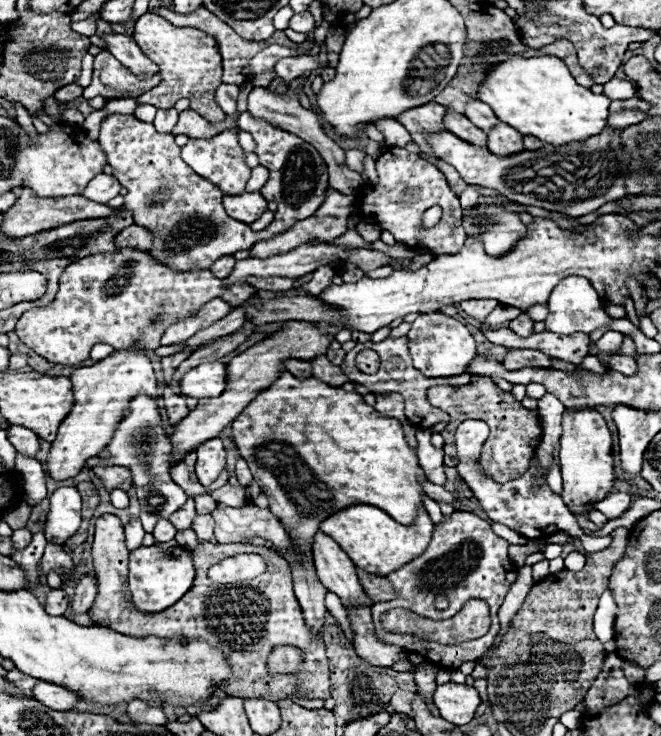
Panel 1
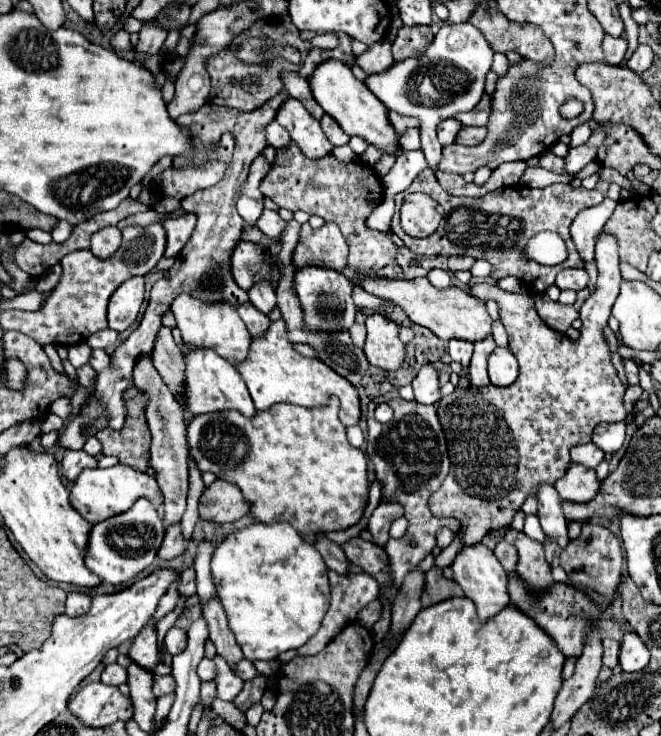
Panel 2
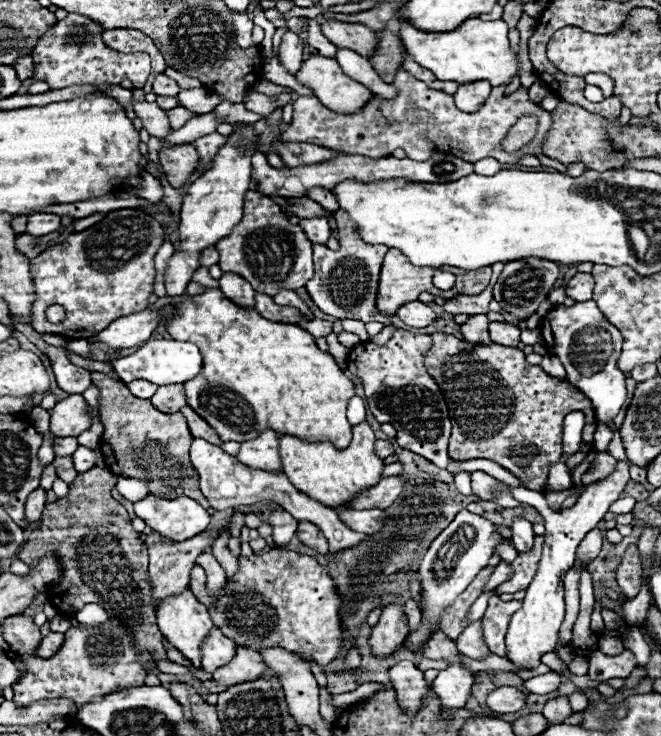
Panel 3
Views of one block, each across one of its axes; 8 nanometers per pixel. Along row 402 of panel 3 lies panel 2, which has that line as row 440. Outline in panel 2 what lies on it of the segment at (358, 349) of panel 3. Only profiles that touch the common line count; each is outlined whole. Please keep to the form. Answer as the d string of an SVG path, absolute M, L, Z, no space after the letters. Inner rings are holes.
M396 390L388 392L386 396L374 398L368 404L368 456L374 464L376 478L382 480L382 484L384 484L382 494L388 498L398 498L398 502L402 502L402 506L406 508L404 516L408 520L408 536L404 536L400 540L390 540L384 548L390 556L394 584L384 590L382 598L394 600L396 590L400 588L400 582L404 580L404 574L408 574L408 570L412 570L412 566L418 566L424 560L424 556L430 554L432 548L436 546L436 532L440 528L450 528L452 532L460 530L460 522L436 518L428 508L430 496L440 488L440 484L444 482L448 468L450 468L446 438L444 438L444 430L438 422L436 406L406 402L400 398L400 394ZM382 402L394 410L392 420L386 424L382 424L374 418L376 404L382 404ZM410 540L416 540L416 546L410 546L408 544Z

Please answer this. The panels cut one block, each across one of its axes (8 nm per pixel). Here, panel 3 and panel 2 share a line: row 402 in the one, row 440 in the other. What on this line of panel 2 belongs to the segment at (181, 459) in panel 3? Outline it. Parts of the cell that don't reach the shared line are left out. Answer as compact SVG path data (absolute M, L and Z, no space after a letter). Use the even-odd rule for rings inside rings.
M136 390L124 394L128 406L128 418L122 430L104 430L96 438L102 442L102 454L114 456L118 462L128 464L140 472L150 468L150 428L146 424L146 406L148 396L142 392L142 398Z

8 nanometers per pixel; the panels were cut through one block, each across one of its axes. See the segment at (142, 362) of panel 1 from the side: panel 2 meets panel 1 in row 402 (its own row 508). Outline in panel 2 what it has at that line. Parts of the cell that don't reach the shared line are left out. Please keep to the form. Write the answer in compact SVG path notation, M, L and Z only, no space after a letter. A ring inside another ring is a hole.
M116 464L104 470L102 468L82 470L70 490L70 504L90 524L96 524L96 522L102 522L106 518L126 512L128 508L132 508L132 504L138 498L148 498L156 508L162 506L162 492L158 488L158 482L150 474L142 474L126 464Z

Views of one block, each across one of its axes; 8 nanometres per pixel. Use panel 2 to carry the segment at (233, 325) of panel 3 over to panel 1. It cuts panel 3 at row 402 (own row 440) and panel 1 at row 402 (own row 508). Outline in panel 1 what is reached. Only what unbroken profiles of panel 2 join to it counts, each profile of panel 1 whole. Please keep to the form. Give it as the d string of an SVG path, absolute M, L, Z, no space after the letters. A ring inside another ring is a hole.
M282 372L282 376L268 390L260 392L232 422L232 434L254 480L268 494L270 510L290 532L294 550L306 556L310 552L308 542L320 528L318 524L348 506L376 506L400 524L416 522L418 510L424 508L424 490L420 482L426 480L426 476L418 466L416 452L406 442L402 424L396 418L380 418L380 412L368 406L358 392L332 388L318 378L298 380L290 372Z

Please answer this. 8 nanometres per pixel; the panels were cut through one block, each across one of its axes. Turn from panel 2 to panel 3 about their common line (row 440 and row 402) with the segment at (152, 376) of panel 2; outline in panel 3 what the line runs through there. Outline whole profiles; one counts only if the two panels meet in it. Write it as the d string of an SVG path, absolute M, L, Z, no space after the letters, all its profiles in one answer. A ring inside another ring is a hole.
M170 384L170 386L158 386L158 392L152 396L152 404L164 412L164 414L174 414L180 412L180 408L186 406L186 394L180 384Z

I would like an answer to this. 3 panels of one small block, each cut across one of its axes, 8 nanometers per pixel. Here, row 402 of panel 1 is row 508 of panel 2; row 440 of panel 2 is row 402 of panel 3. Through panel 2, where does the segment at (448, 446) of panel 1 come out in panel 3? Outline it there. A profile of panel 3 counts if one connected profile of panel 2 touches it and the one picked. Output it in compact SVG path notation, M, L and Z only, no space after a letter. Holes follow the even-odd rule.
M432 334L432 348L424 356L424 364L428 374L438 382L450 410L452 420L452 436L448 444L448 452L452 460L492 460L502 468L510 470L514 476L522 480L528 490L542 492L548 484L548 468L552 462L562 458L562 426L564 418L570 412L584 412L586 426L582 430L582 448L592 444L592 436L596 430L596 416L590 400L570 386L570 382L552 378L542 372L540 366L532 366L526 362L524 352L508 346L472 346L464 340L458 340L452 334Z

